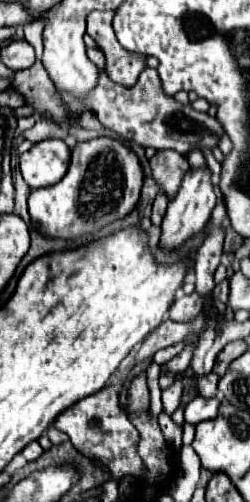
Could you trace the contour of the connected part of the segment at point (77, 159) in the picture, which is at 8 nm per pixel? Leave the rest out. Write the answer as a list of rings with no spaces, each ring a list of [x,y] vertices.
[[[113,137],[81,141],[71,149],[71,165],[65,177],[51,187],[35,189],[29,195],[29,215],[33,227],[49,237],[77,237],[93,233],[111,221],[129,215],[143,187],[143,167],[137,155]]]

